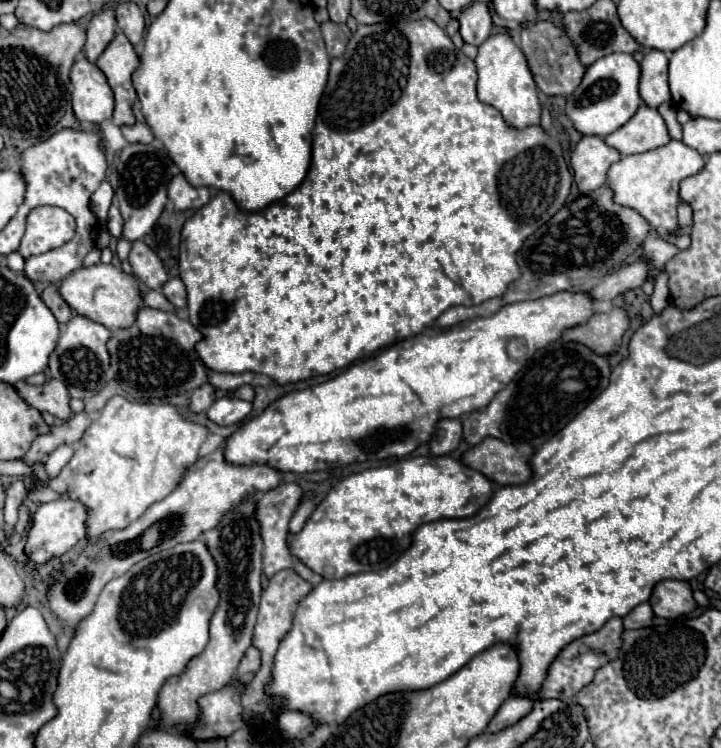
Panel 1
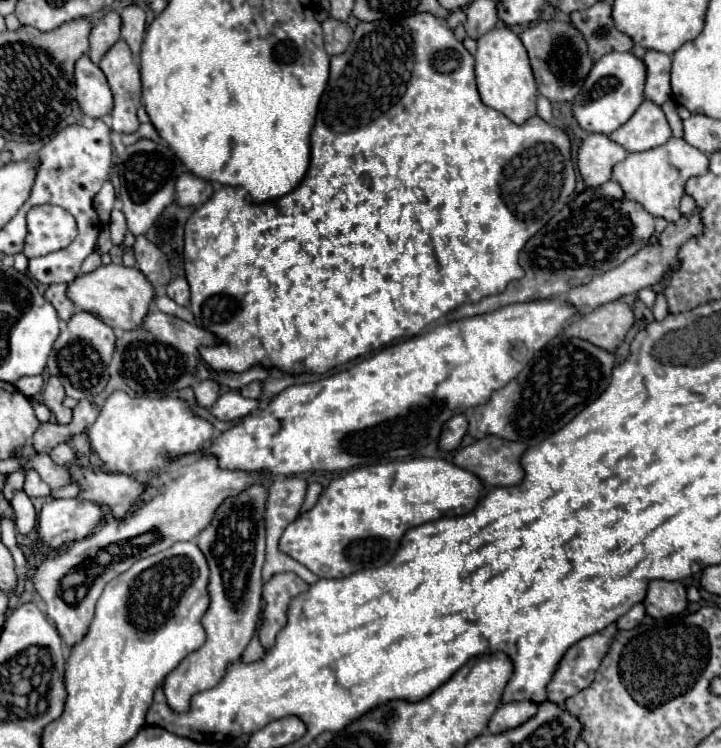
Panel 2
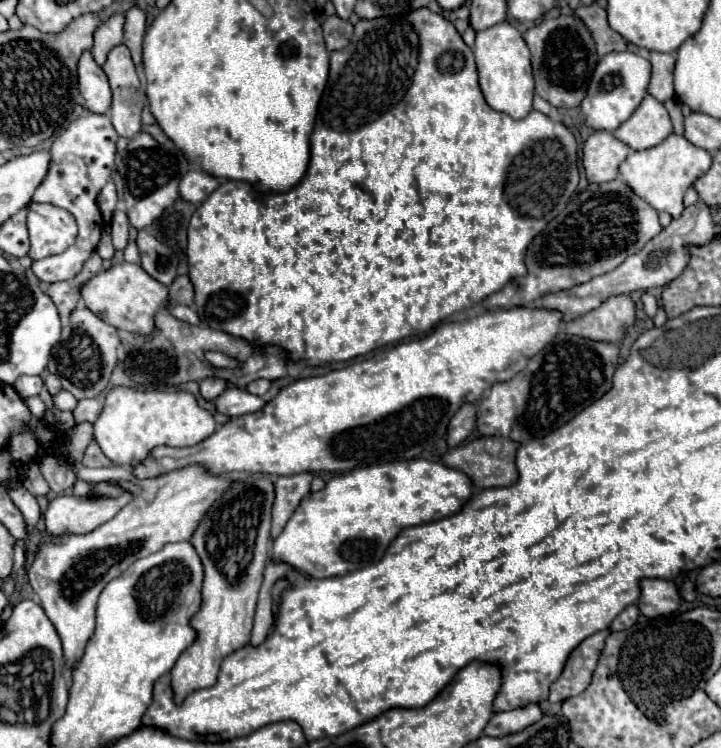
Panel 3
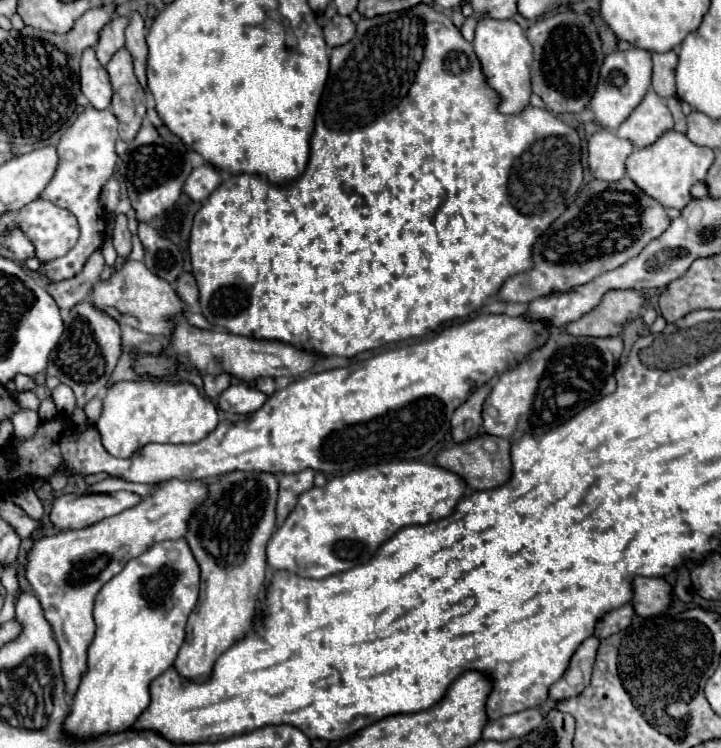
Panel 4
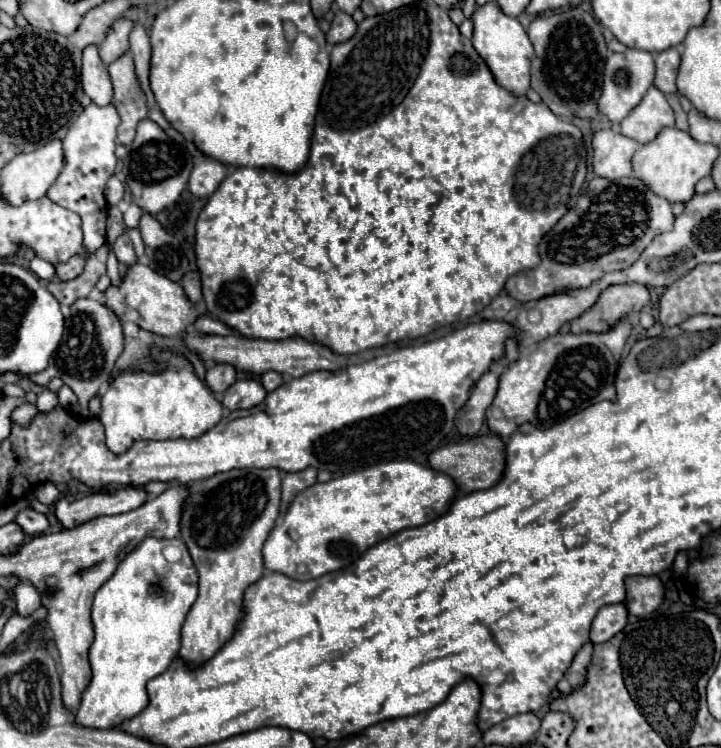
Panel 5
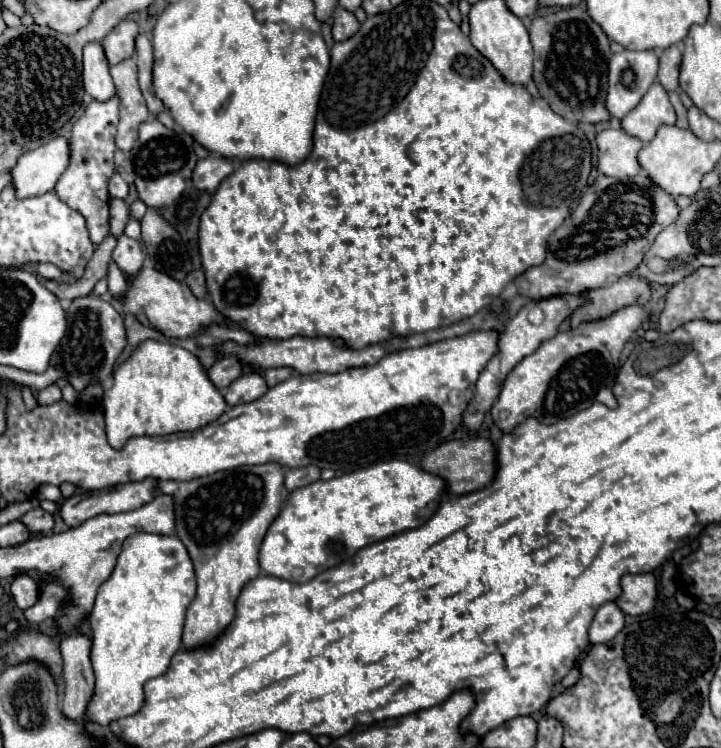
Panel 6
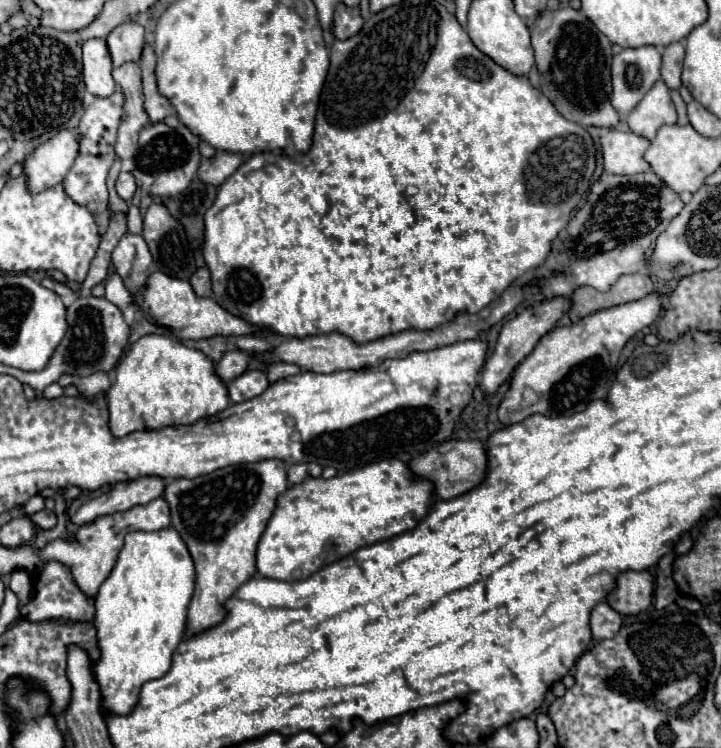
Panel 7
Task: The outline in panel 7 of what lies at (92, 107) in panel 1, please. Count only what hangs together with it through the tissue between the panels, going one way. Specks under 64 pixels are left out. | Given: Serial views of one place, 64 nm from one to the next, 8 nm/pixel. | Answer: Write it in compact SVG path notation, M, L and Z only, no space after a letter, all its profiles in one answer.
M86 40L82 46L84 52L84 82L86 88L96 96L110 96L116 90L116 82L112 78L112 60L108 56L108 46L104 40Z

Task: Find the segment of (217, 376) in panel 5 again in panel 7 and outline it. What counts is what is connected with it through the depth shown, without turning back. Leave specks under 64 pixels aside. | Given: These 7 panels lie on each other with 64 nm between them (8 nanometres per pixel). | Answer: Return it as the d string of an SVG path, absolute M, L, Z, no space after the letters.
M228 350L220 362L216 362L216 374L228 382L234 380L236 376L244 374L248 370L248 362L250 362L250 354L244 350Z

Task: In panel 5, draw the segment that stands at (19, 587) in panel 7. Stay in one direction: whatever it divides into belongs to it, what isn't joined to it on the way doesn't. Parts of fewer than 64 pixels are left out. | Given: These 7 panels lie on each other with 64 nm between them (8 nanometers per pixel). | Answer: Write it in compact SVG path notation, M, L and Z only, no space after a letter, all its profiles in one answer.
M18 582L14 586L14 598L16 598L16 608L20 616L30 616L42 604L40 592L30 582Z

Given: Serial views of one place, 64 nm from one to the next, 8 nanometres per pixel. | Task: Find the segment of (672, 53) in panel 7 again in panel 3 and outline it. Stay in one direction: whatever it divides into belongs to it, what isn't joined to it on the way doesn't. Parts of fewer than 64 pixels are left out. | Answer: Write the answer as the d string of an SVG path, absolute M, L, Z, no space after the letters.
M650 52L650 62L652 62L652 78L648 84L648 92L660 102L674 98L674 84L672 84L672 72L676 64L674 54Z

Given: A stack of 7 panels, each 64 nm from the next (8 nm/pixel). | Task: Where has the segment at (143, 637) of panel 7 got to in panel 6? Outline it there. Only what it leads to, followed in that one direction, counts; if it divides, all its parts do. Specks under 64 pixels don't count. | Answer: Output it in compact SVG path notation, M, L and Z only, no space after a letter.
M138 532L124 540L118 564L112 576L98 588L88 624L92 628L92 666L96 676L96 692L90 700L86 716L104 728L112 720L136 714L144 704L144 682L168 670L170 658L182 646L182 628L188 604L196 596L196 576L192 560L178 536Z

